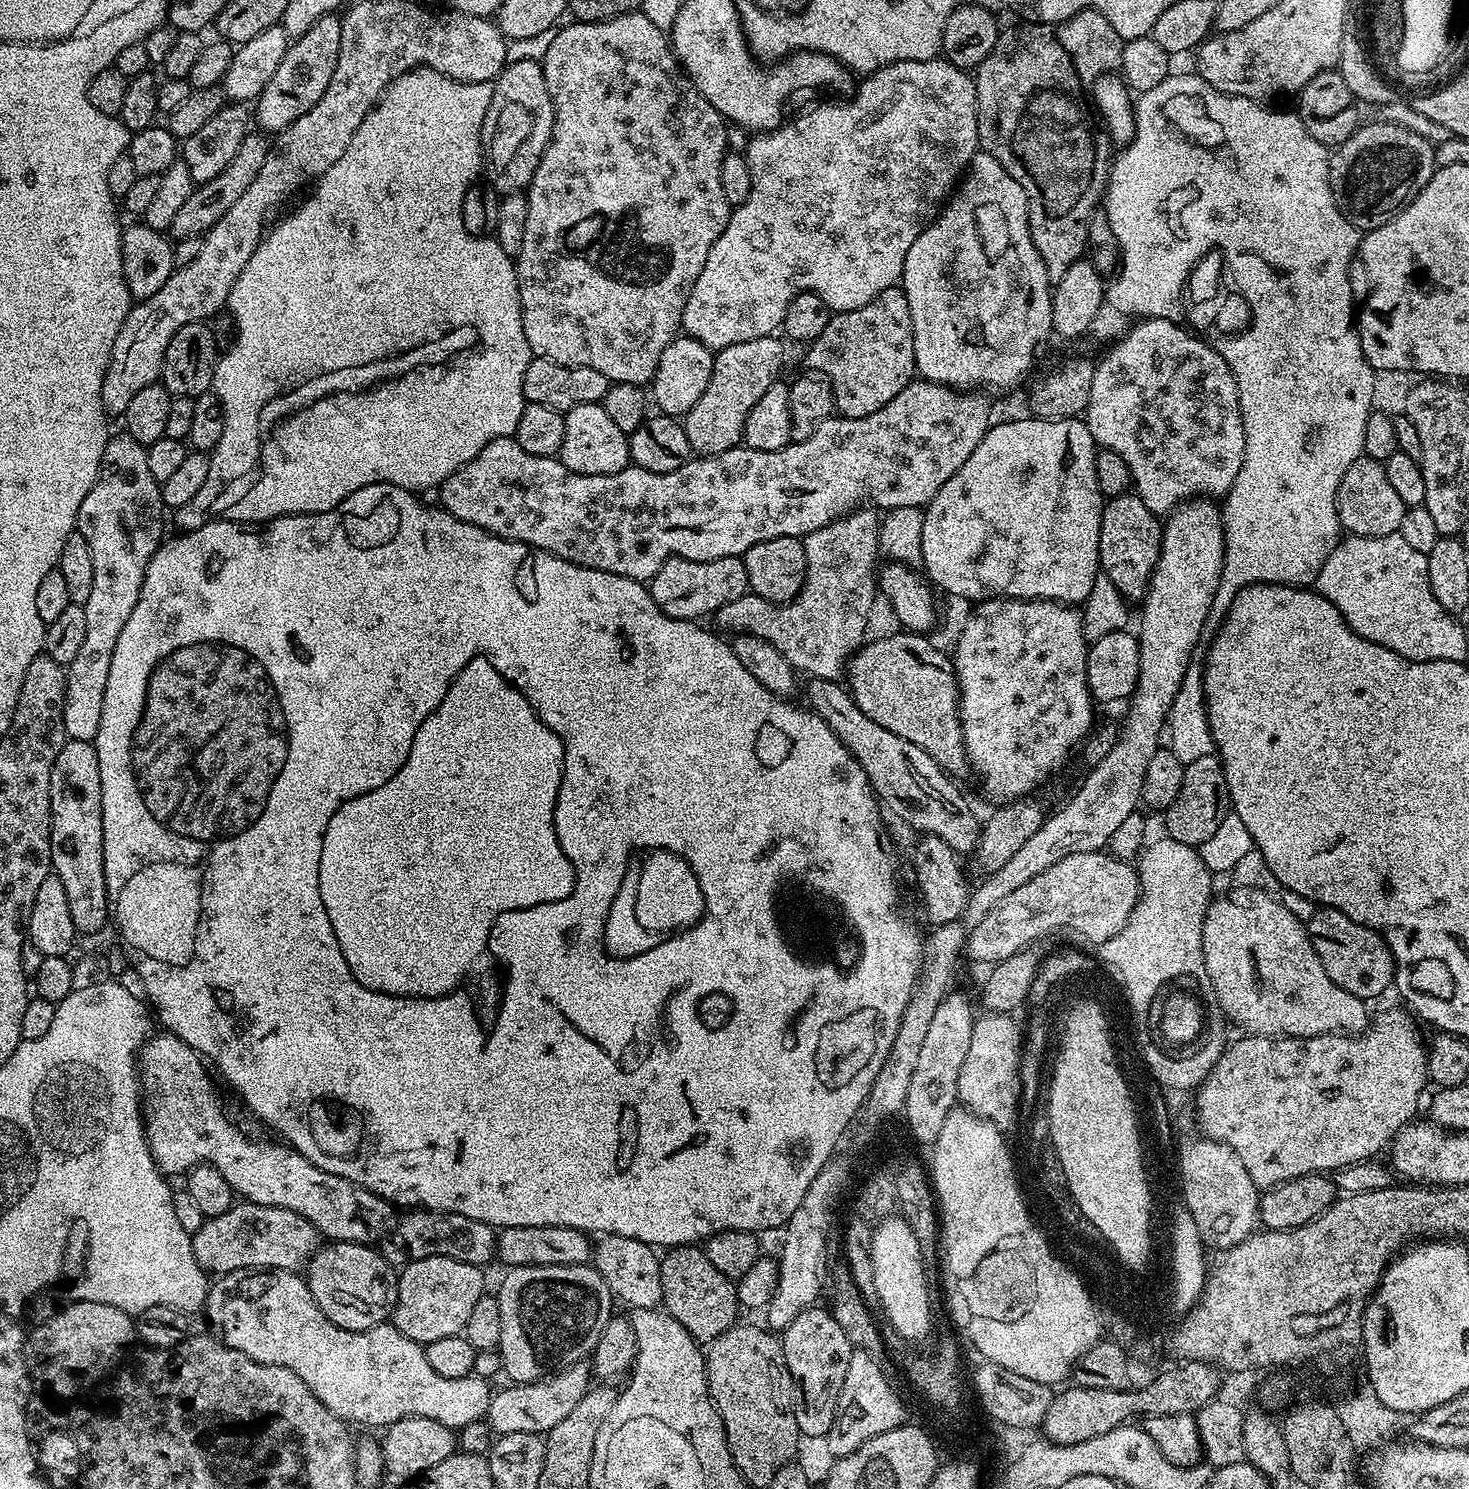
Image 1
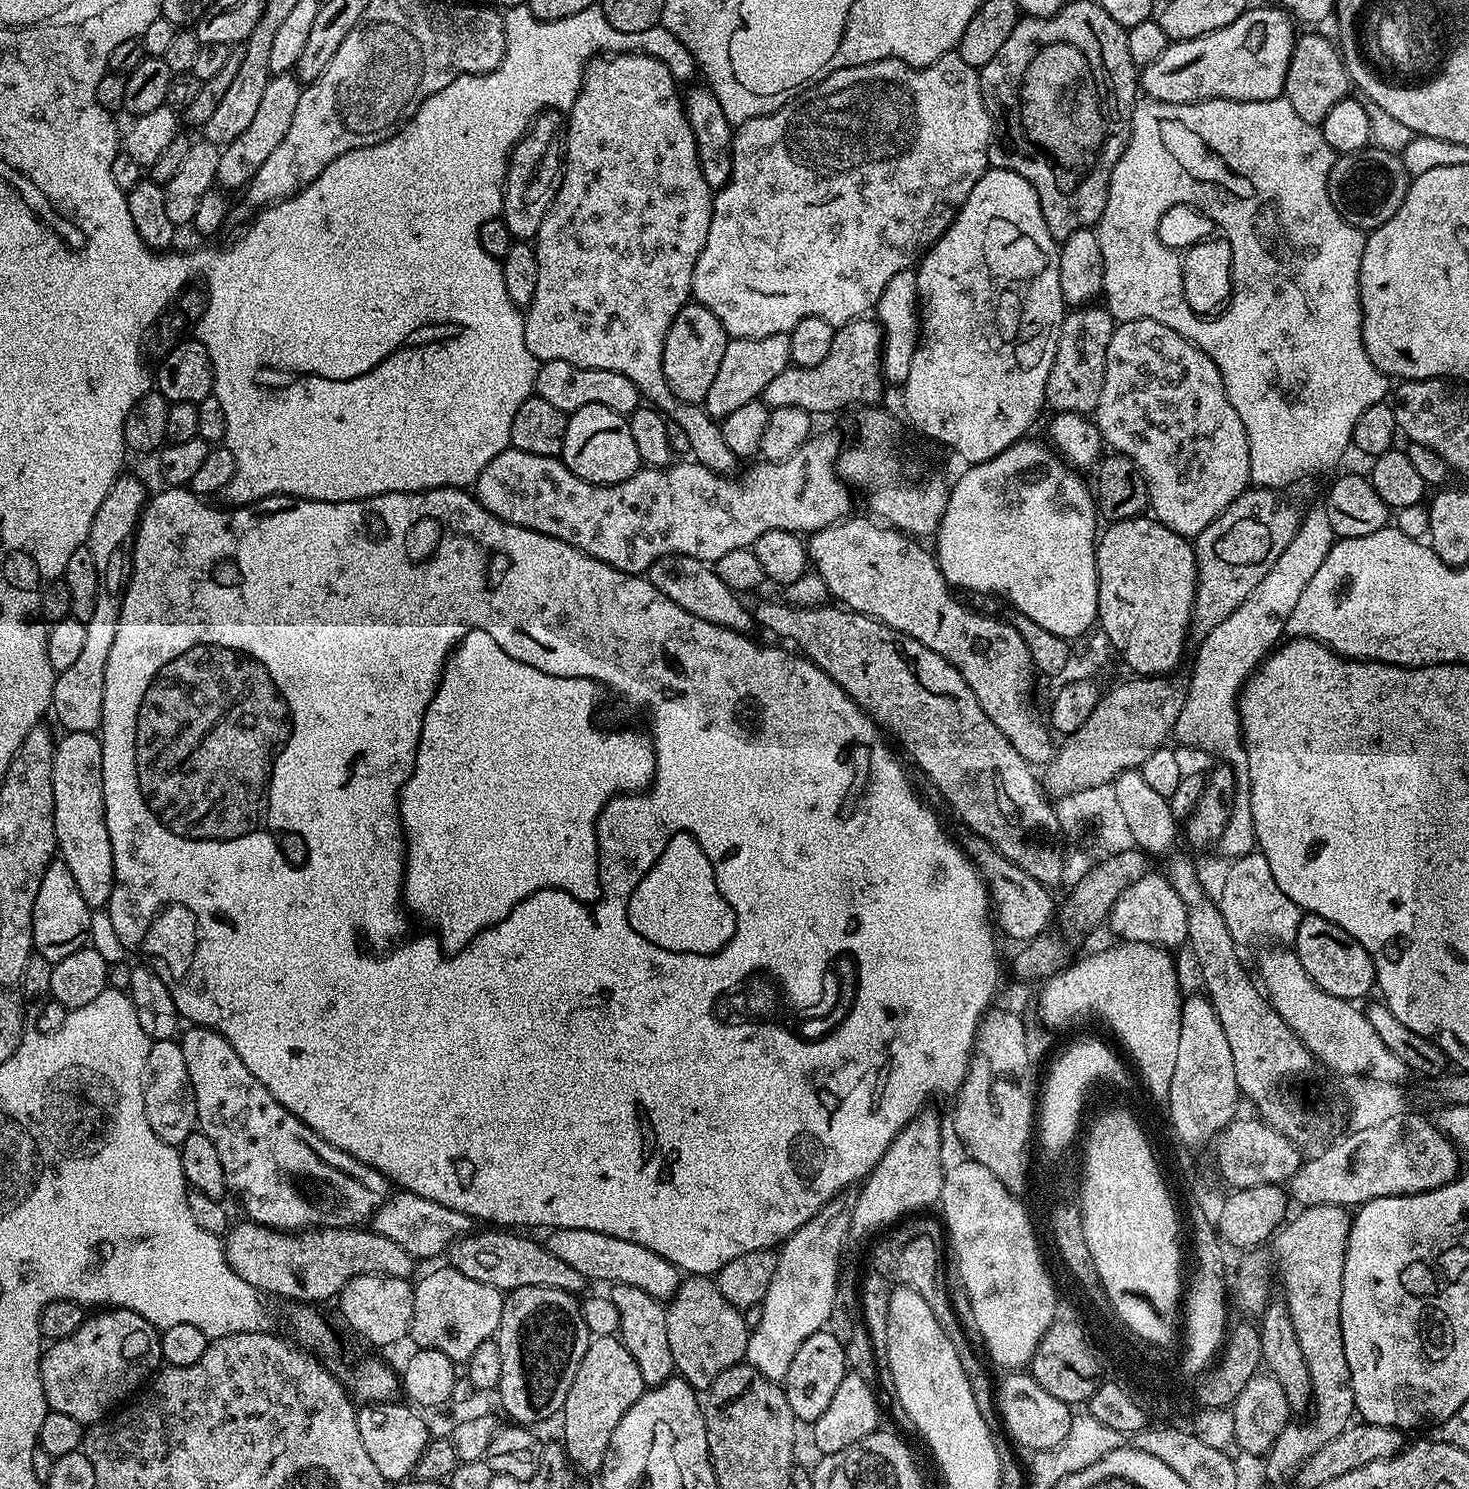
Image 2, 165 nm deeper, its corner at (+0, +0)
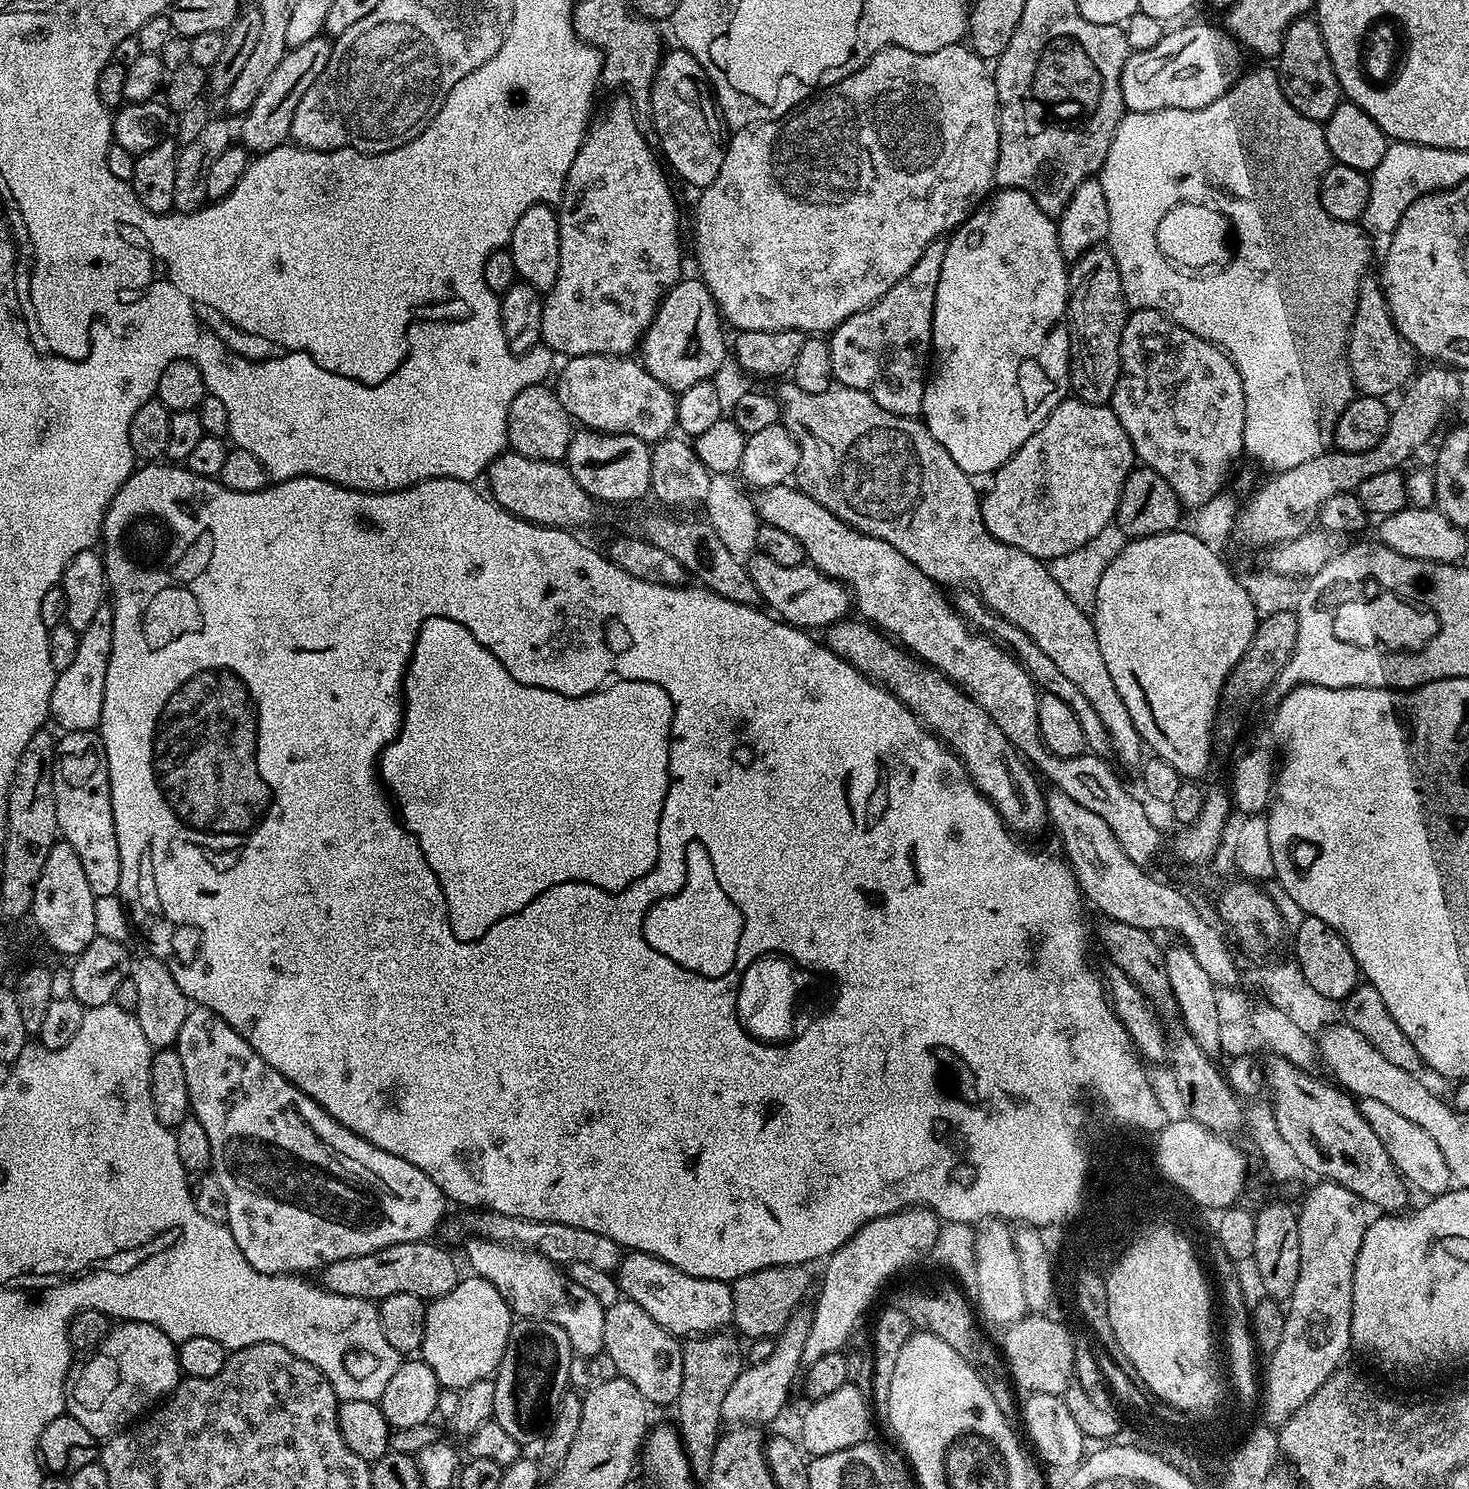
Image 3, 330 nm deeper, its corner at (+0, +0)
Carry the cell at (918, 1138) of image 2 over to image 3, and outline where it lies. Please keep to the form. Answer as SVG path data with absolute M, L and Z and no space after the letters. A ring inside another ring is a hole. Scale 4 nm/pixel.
M913 1206L890 1216L868 1220L842 1245L827 1257L824 1281L816 1296L816 1309L810 1312L806 1346L802 1350L804 1364L817 1364L826 1354L841 1351L852 1331L860 1324L864 1311L880 1292L880 1287L903 1268L927 1257L935 1247L941 1219L927 1206Z

